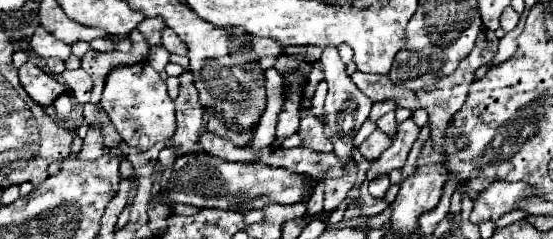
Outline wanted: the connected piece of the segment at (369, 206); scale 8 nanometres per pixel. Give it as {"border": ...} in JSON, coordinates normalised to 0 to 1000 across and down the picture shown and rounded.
{"border":[[[656,778],[656,820],[653,820],[653,837],[649,837],[646,854],[653,854],[656,904],[682,904],[682,895],[689,895],[689,887],[696,887],[696,879],[703,870],[703,845],[696,845],[696,837],[678,837],[675,820],[667,820],[660,778]]]}

